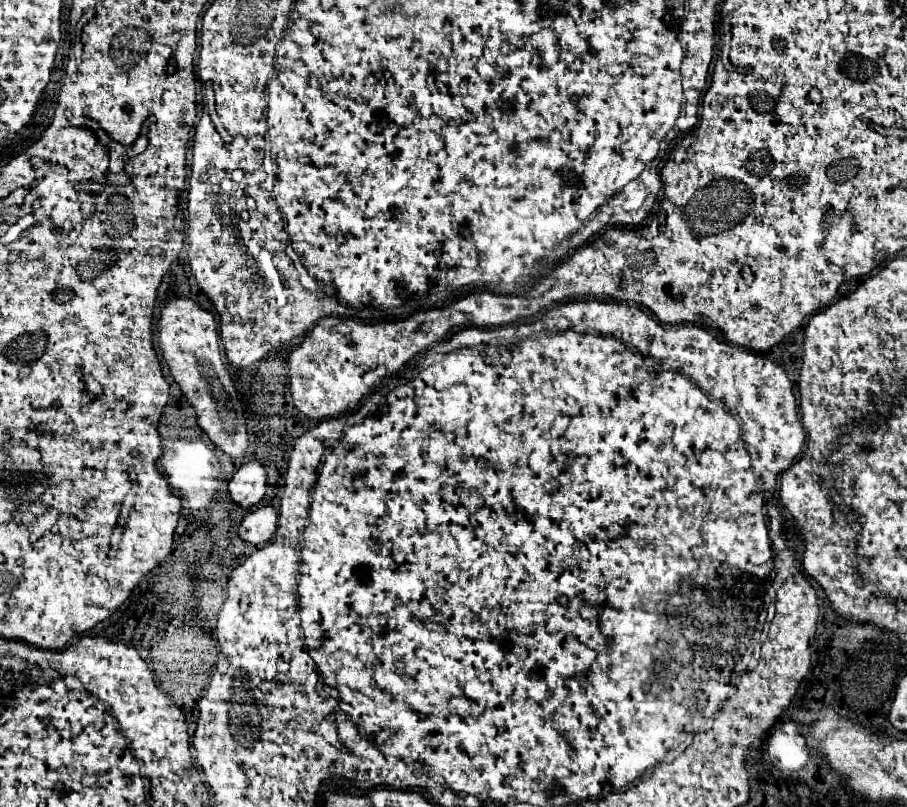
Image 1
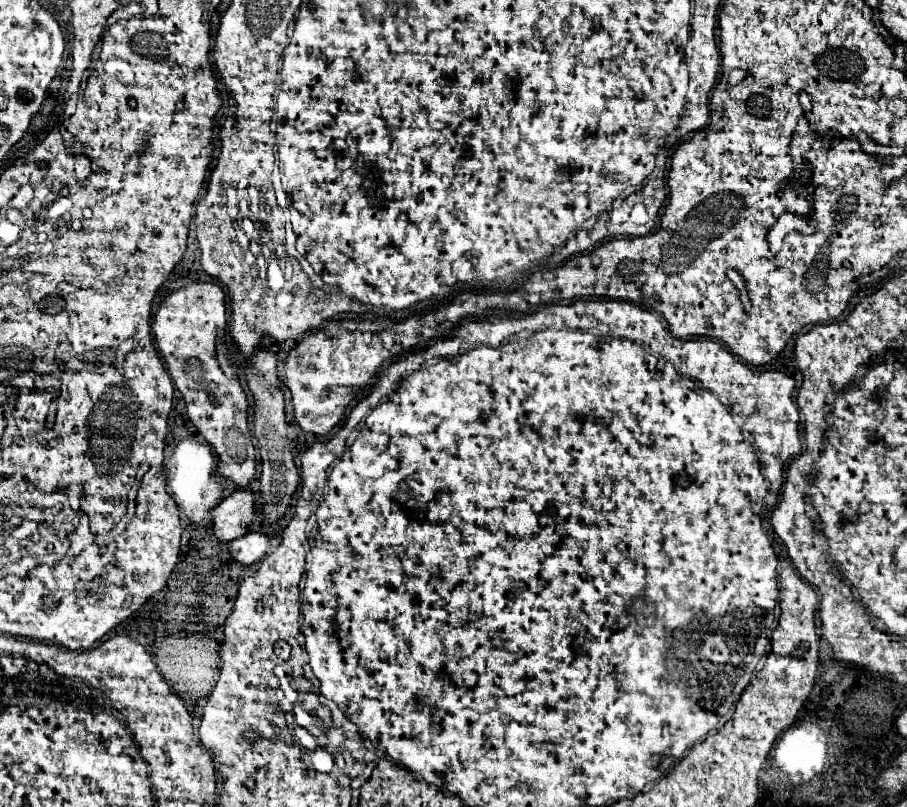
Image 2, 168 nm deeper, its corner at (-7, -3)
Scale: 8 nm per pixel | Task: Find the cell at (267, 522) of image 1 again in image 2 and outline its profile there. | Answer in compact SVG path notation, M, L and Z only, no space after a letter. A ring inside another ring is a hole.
M249 531L249 533L245 533L245 537L239 537L237 541L231 541L229 551L231 551L231 557L237 563L251 565L251 563L257 563L267 553L269 541L271 541L271 537L267 533Z

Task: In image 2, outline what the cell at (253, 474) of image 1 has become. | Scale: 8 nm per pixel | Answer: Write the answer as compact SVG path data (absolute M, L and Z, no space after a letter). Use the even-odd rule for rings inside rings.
M235 489L229 497L225 497L213 509L213 523L215 535L219 541L233 541L249 531L249 525L257 513L255 493L245 489Z

